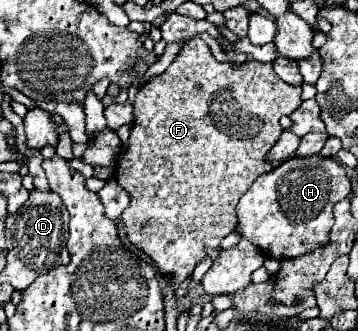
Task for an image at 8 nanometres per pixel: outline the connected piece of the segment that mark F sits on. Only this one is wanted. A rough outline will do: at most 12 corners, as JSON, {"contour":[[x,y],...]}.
{"contour":[[202,39],[134,99],[120,225],[186,281],[302,103]]}

